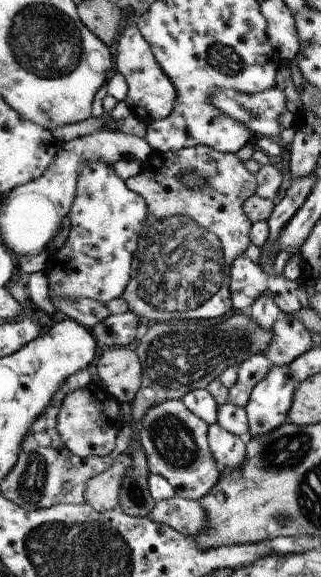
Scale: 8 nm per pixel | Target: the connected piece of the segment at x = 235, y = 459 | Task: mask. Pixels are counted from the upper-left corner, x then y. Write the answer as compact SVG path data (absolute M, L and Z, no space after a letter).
M216 423L208 426L207 439L213 459L229 469L241 467L246 454L246 438L233 435Z

